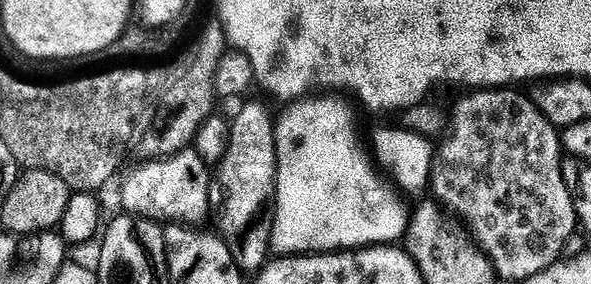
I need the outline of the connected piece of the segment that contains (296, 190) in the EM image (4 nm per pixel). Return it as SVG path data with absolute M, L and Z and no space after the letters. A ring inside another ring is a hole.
M306 97L300 101L293 101L288 104L289 107L282 115L278 114L275 119L275 130L277 133L277 194L275 196L275 222L273 224L273 238L271 247L277 253L305 253L318 243L321 249L360 249L363 247L375 247L378 245L393 245L398 241L404 240L405 232L409 230L411 222L410 212L404 211L397 204L398 192L392 186L385 187L386 180L379 174L374 160L370 158L363 148L357 144L357 127L353 124L353 111L344 103L341 97ZM289 219L309 219L305 231L298 235L292 235L291 232L285 231Z

